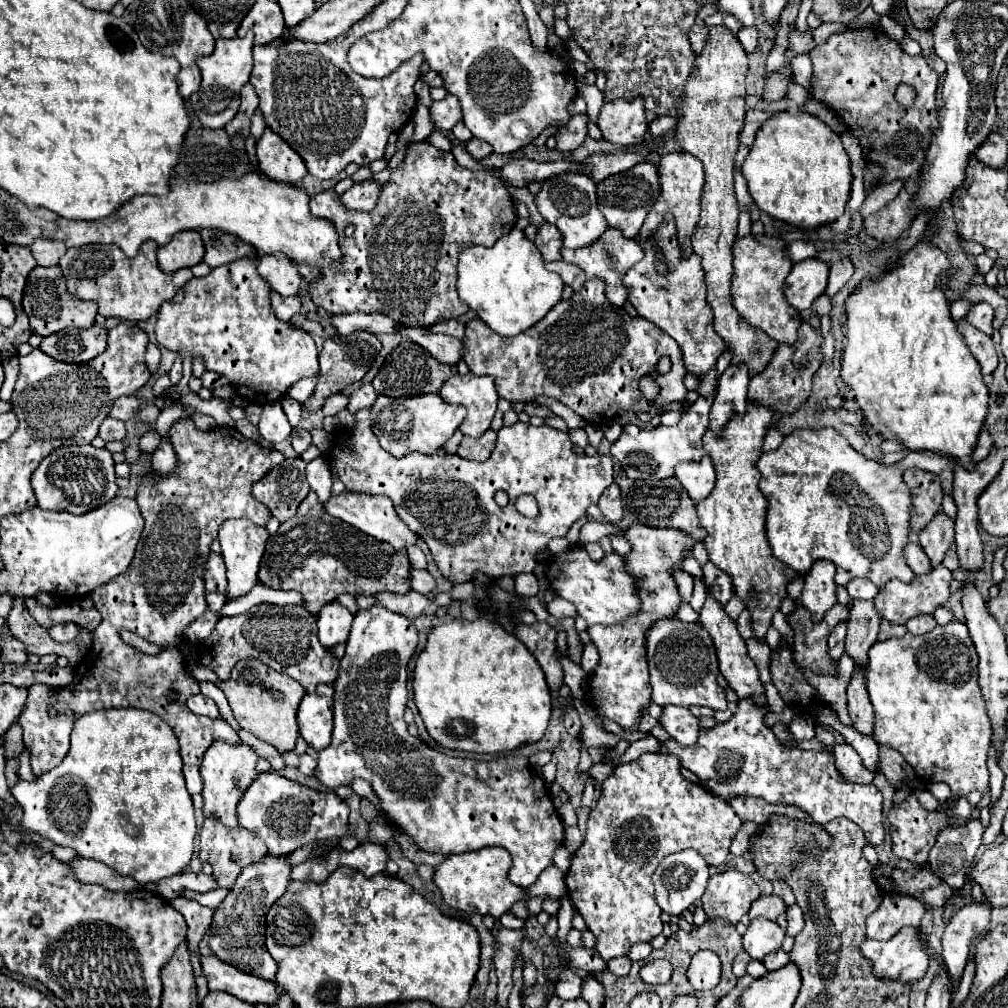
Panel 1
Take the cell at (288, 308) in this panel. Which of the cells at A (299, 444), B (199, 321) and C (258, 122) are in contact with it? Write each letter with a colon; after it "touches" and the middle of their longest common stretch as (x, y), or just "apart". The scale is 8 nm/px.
A: apart
B: touches (274, 312)
C: apart

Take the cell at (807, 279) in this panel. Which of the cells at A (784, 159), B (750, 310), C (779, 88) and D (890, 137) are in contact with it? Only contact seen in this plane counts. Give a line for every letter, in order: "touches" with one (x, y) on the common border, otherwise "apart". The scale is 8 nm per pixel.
A: apart
B: touches (784, 293)
C: apart
D: apart

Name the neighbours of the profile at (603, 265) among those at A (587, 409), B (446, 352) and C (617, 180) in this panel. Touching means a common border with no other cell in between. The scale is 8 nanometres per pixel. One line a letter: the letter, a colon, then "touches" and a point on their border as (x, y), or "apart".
A: touches (604, 292)
B: apart
C: touches (621, 232)

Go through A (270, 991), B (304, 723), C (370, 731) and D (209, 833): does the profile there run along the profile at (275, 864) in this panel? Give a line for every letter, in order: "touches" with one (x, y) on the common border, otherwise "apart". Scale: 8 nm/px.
A: touches (240, 969)
B: apart
C: apart
D: touches (247, 868)

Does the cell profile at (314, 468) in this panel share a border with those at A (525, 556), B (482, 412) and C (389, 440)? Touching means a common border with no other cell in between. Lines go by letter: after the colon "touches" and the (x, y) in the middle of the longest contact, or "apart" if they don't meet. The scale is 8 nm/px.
A: touches (329, 467)
B: apart
C: apart

